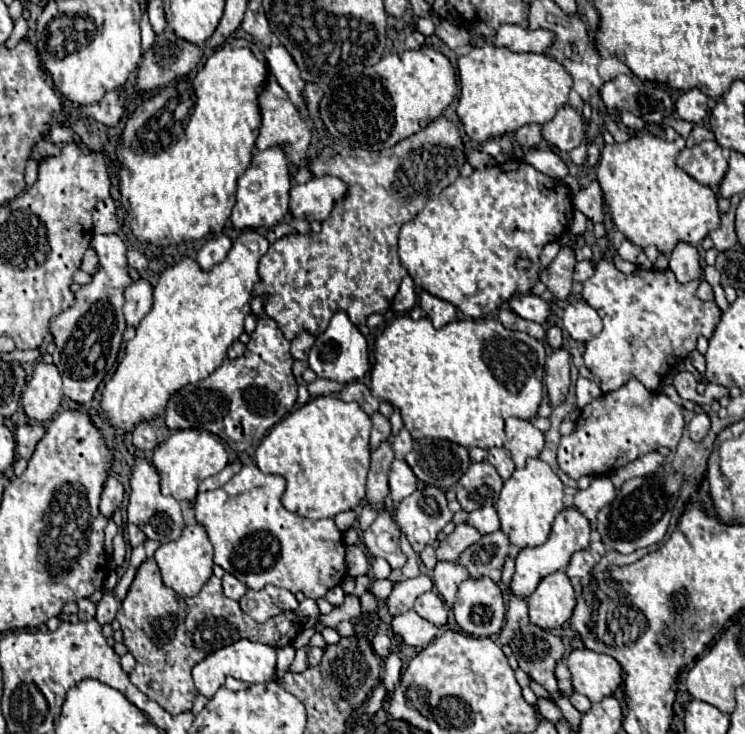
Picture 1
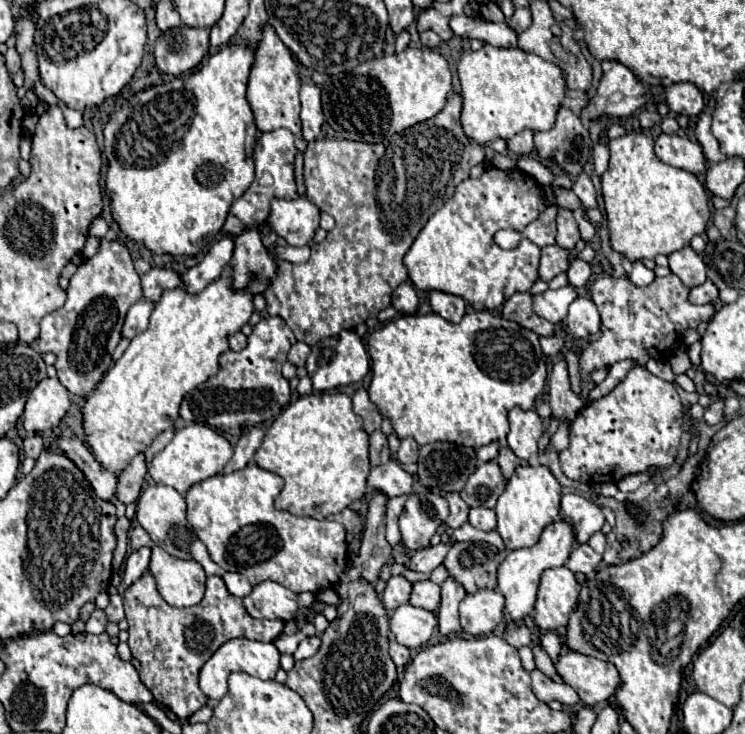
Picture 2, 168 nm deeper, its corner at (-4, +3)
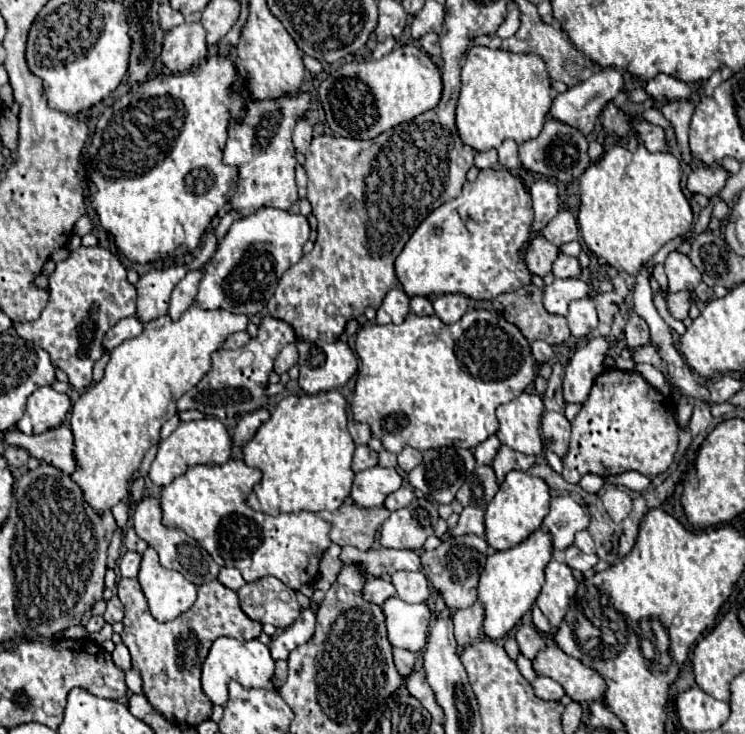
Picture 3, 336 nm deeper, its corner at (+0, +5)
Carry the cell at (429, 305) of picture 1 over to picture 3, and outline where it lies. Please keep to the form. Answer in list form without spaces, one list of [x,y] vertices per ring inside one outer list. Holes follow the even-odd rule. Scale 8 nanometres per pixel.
[[[453,293],[453,295],[437,295],[433,297],[433,307],[435,307],[435,315],[451,325],[455,321],[461,319],[461,315],[469,309],[469,299],[461,293]]]

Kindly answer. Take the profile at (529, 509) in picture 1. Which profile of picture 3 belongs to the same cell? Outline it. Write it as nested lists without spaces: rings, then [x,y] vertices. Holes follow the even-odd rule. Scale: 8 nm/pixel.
[[[511,471],[485,509],[485,539],[489,547],[493,547],[495,551],[505,551],[525,541],[535,529],[541,527],[545,511],[549,511],[549,501],[549,487],[543,479],[531,477],[523,471]]]

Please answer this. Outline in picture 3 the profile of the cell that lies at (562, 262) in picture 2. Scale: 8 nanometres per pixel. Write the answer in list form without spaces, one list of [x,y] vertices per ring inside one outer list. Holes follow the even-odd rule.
[[[537,235],[529,241],[529,247],[525,251],[525,265],[531,273],[543,277],[551,271],[551,263],[557,259],[559,251],[553,243],[549,243],[545,237]]]

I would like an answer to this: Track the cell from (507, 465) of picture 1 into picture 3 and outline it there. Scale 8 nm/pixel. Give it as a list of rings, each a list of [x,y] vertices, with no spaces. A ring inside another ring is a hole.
[[[501,445],[501,449],[497,451],[497,455],[495,455],[493,463],[491,463],[493,471],[497,473],[497,483],[503,483],[505,475],[509,471],[513,471],[513,469],[519,469],[519,464],[520,462],[517,463],[517,458],[515,459],[515,451],[505,447],[505,445]]]

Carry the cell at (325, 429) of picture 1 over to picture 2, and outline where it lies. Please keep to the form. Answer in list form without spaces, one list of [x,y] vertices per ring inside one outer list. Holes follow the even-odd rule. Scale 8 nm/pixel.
[[[311,393],[307,397],[299,397],[293,401],[269,427],[263,437],[261,447],[255,453],[255,463],[261,469],[277,473],[283,477],[285,487],[275,499],[275,507],[289,511],[293,515],[309,515],[315,519],[335,515],[343,511],[349,503],[363,499],[367,493],[367,483],[371,489],[383,491],[387,497],[409,495],[413,493],[413,475],[403,471],[395,461],[387,461],[385,465],[373,467],[369,463],[369,435],[363,429],[363,419],[355,415],[351,397],[345,393]]]

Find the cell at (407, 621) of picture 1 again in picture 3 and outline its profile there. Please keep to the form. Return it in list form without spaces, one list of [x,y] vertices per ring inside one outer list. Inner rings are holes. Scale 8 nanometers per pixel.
[[[389,597],[381,609],[385,613],[387,637],[393,647],[407,649],[411,653],[425,647],[431,623],[431,611],[425,603],[411,605],[397,597]]]

